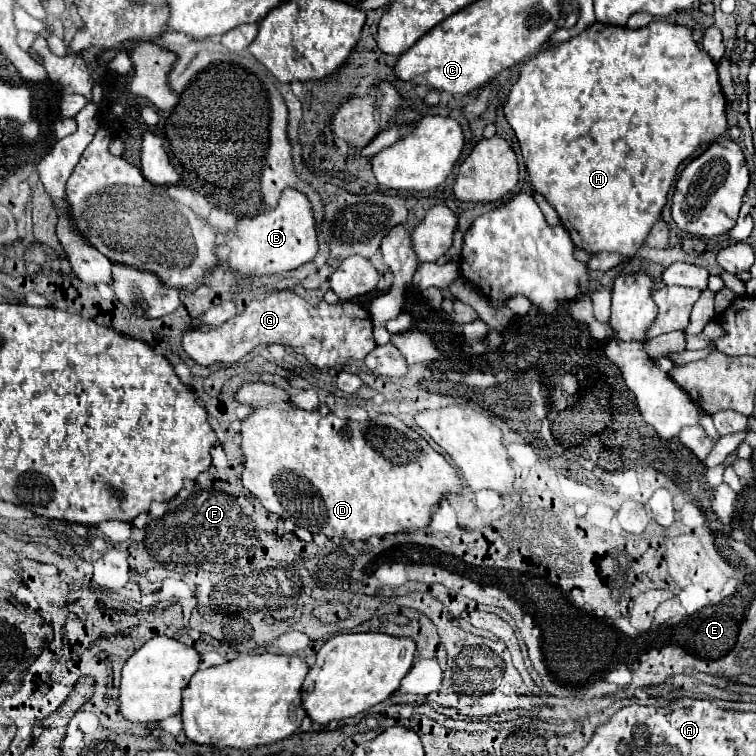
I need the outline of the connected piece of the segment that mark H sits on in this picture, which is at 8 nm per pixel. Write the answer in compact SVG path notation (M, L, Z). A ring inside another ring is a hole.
M652 20L648 26L638 28L638 30L594 22L582 34L578 34L558 46L552 46L544 52L538 52L534 58L524 62L520 78L512 86L508 102L504 106L504 116L518 138L518 144L520 144L520 150L522 150L534 190L540 192L556 208L562 226L572 236L572 242L578 248L586 250L588 254L618 252L624 256L634 256L636 250L644 244L650 228L654 226L654 222L658 220L658 216L666 204L666 194L672 186L672 180L676 176L680 162L690 158L700 146L716 142L728 130L726 98L724 98L720 84L718 84L716 64L710 60L710 56L706 56L704 50L700 50L696 46L690 28L678 26L678 24L668 24L662 20Z

